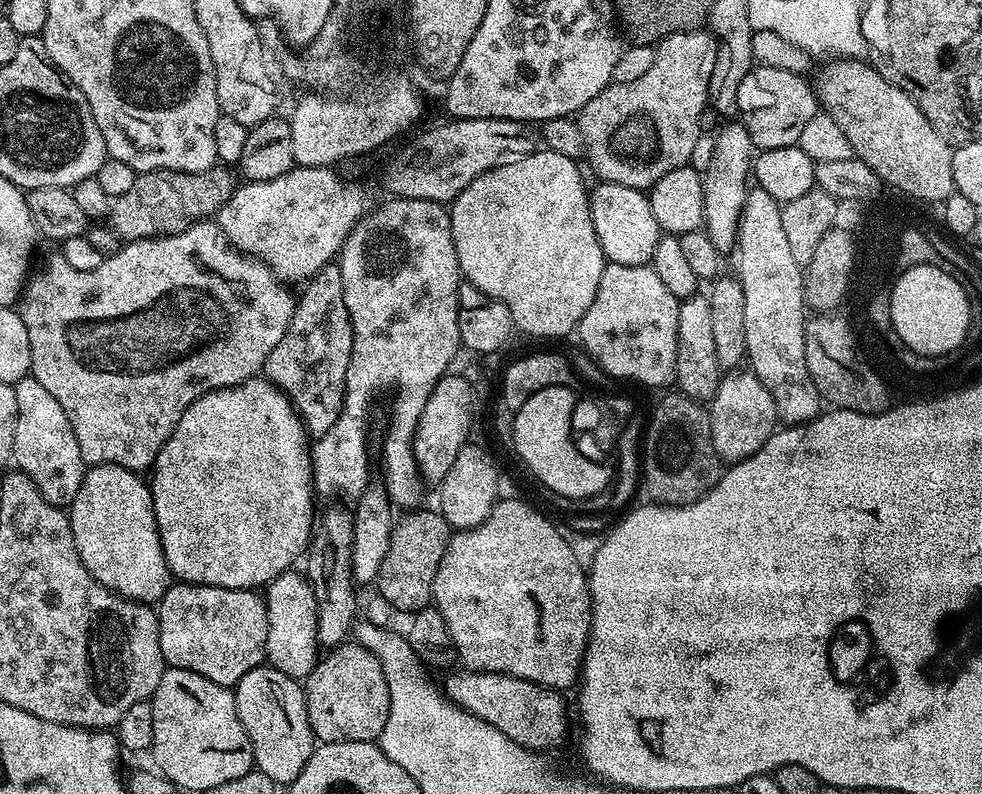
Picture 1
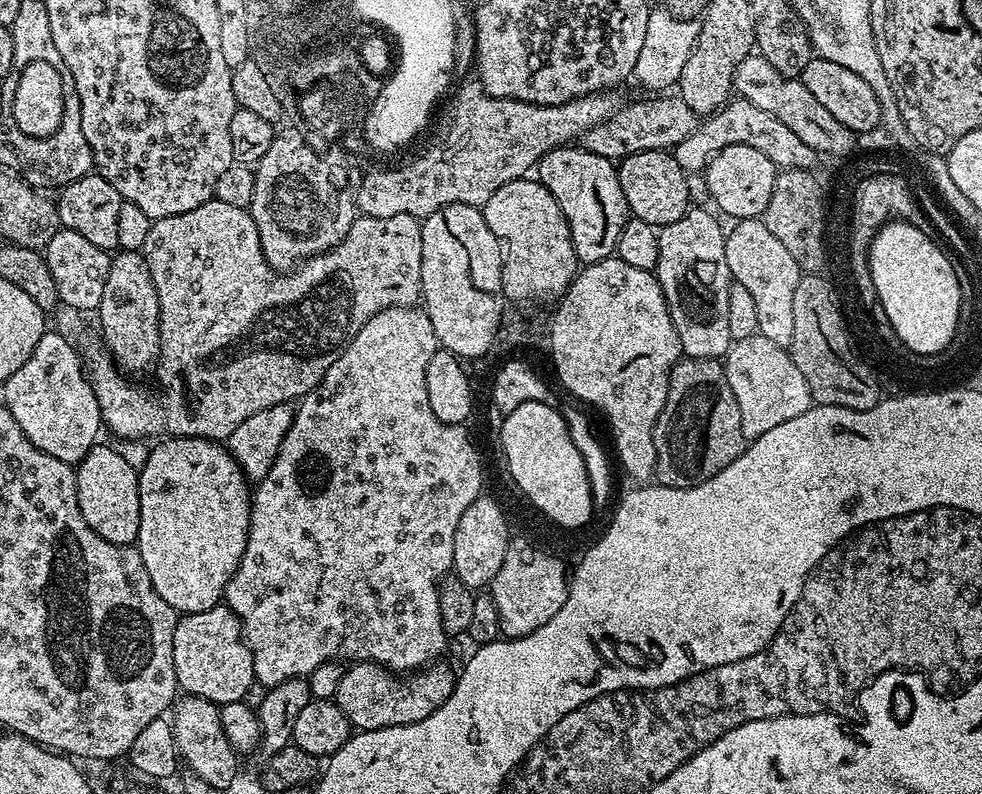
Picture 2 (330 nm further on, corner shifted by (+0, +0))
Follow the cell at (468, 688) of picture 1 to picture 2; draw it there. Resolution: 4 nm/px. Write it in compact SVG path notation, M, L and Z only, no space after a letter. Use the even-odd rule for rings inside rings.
M352 662L344 668L342 682L334 703L346 714L349 725L361 732L382 730L386 726L402 726L422 722L450 698L456 685L457 673L445 662L433 662L407 674L397 674L380 664Z

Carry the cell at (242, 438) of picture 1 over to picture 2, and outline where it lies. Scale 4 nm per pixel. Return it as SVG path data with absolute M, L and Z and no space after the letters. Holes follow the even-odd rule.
M173 436L157 444L160 445L138 468L140 525L135 547L142 554L142 562L146 562L146 574L150 574L154 590L166 598L177 614L210 610L224 600L224 588L234 570L238 570L246 550L252 513L250 482L223 443L197 436Z

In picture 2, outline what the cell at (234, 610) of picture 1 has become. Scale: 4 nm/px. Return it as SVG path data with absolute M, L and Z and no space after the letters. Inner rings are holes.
M221 602L210 610L198 610L181 615L174 630L174 674L181 693L208 699L214 705L229 704L244 699L251 684L256 682L254 662L244 641L240 619L231 612L227 603Z

